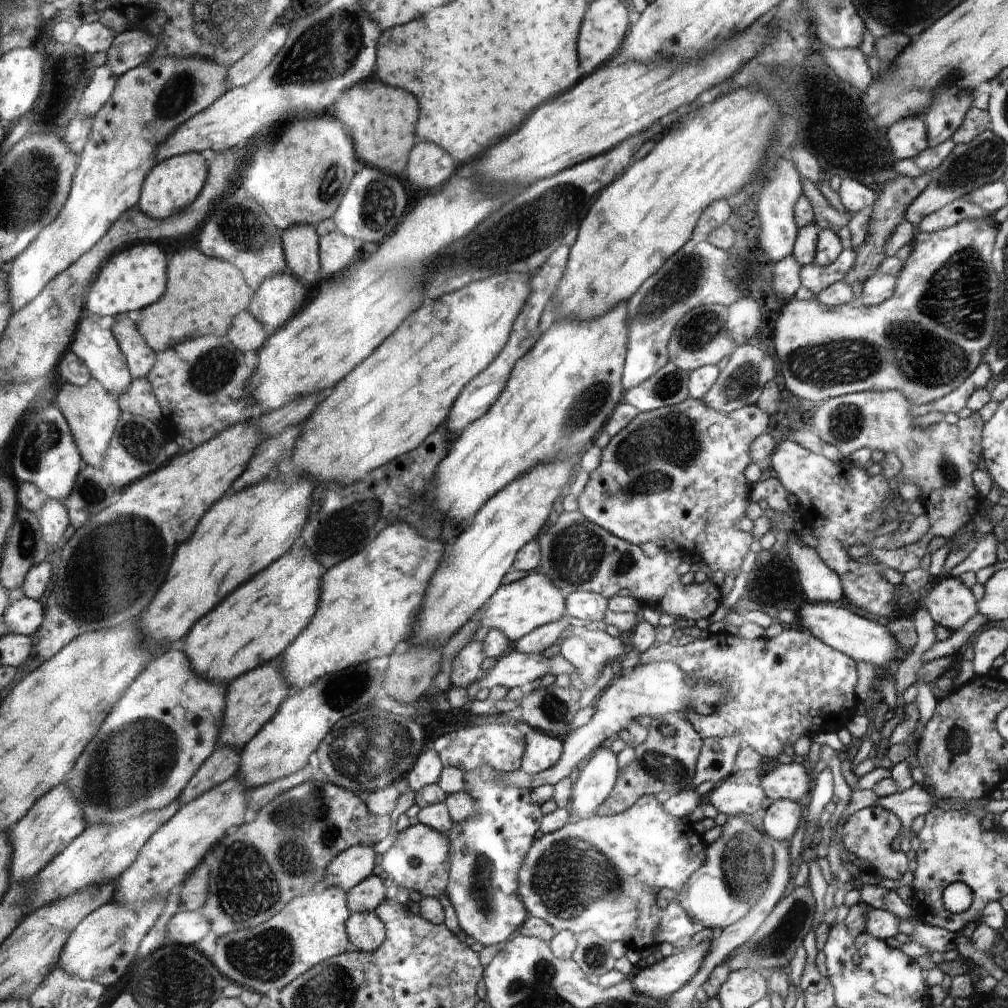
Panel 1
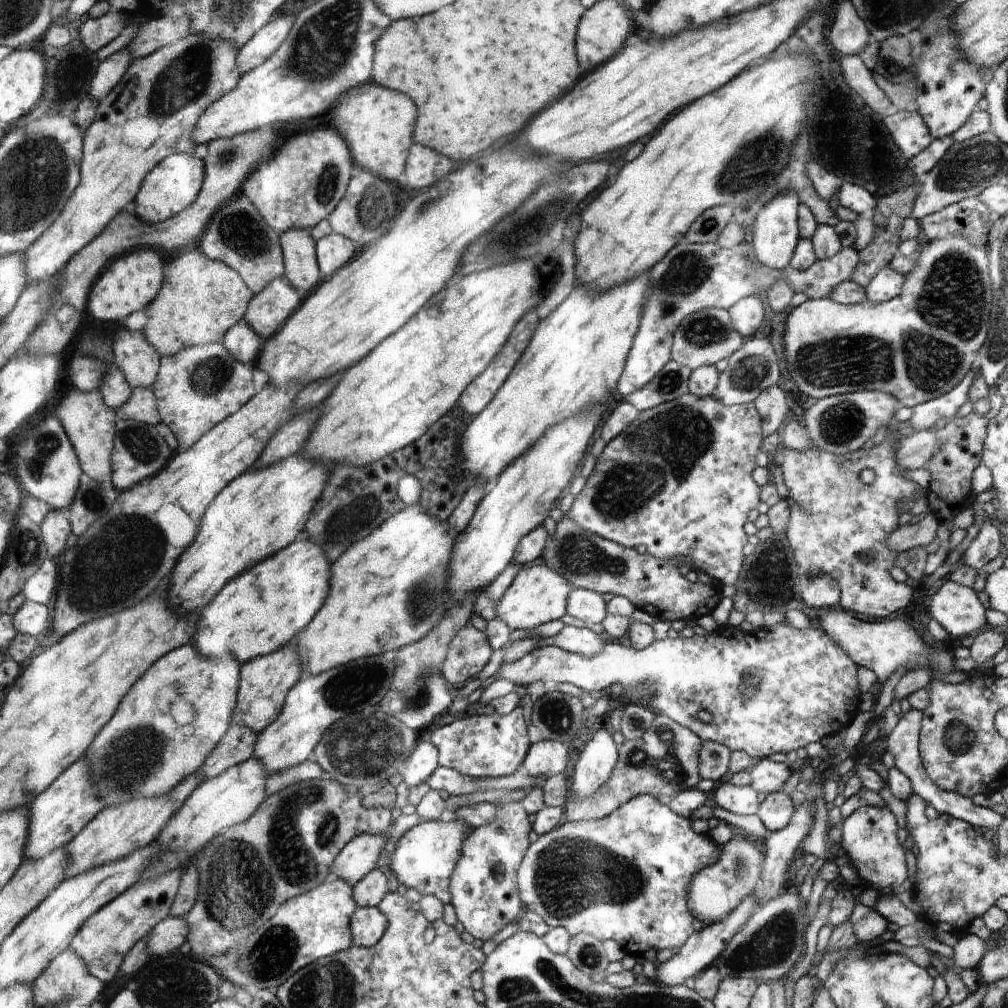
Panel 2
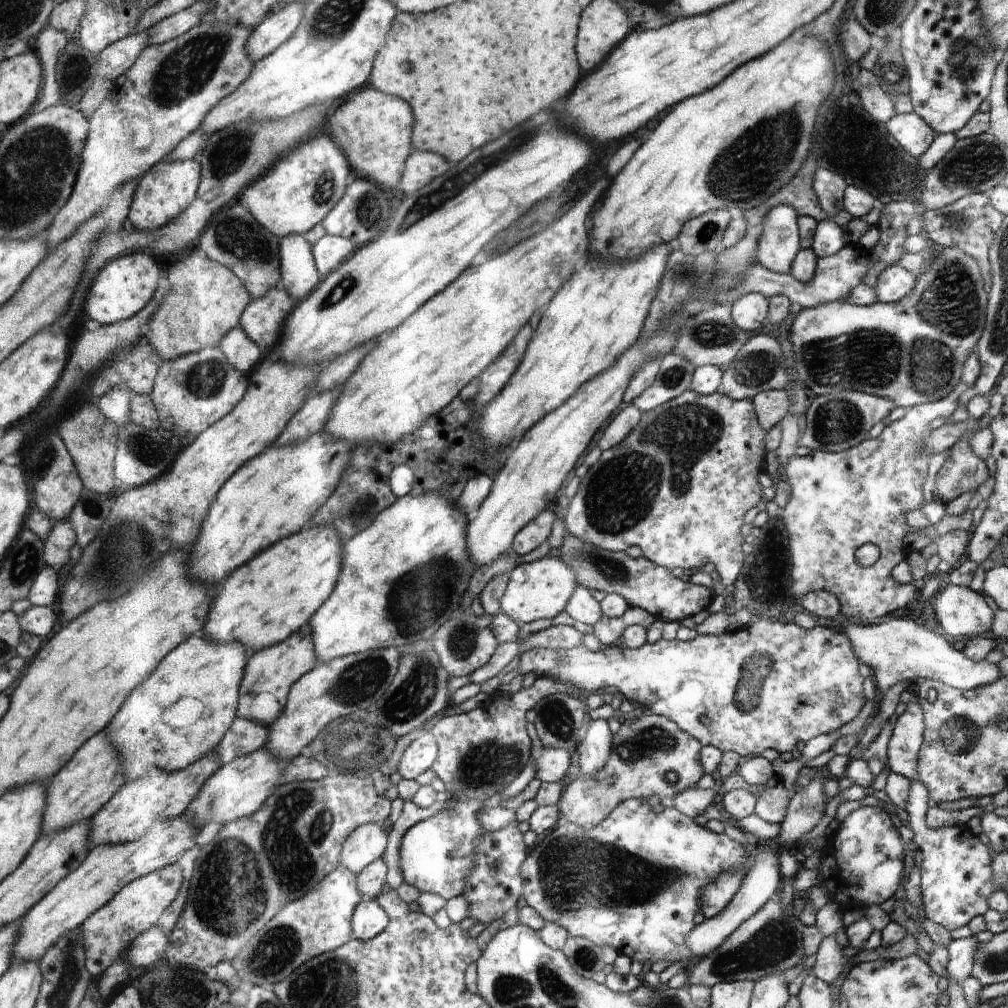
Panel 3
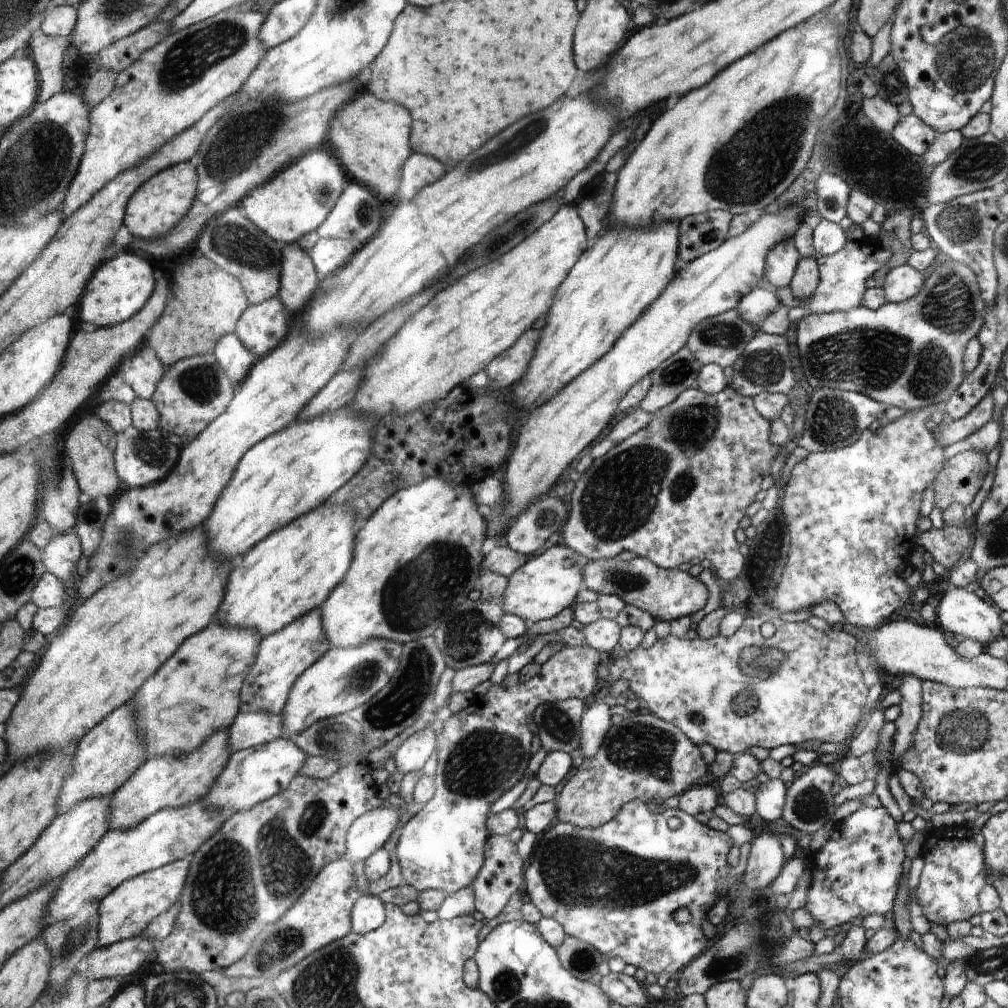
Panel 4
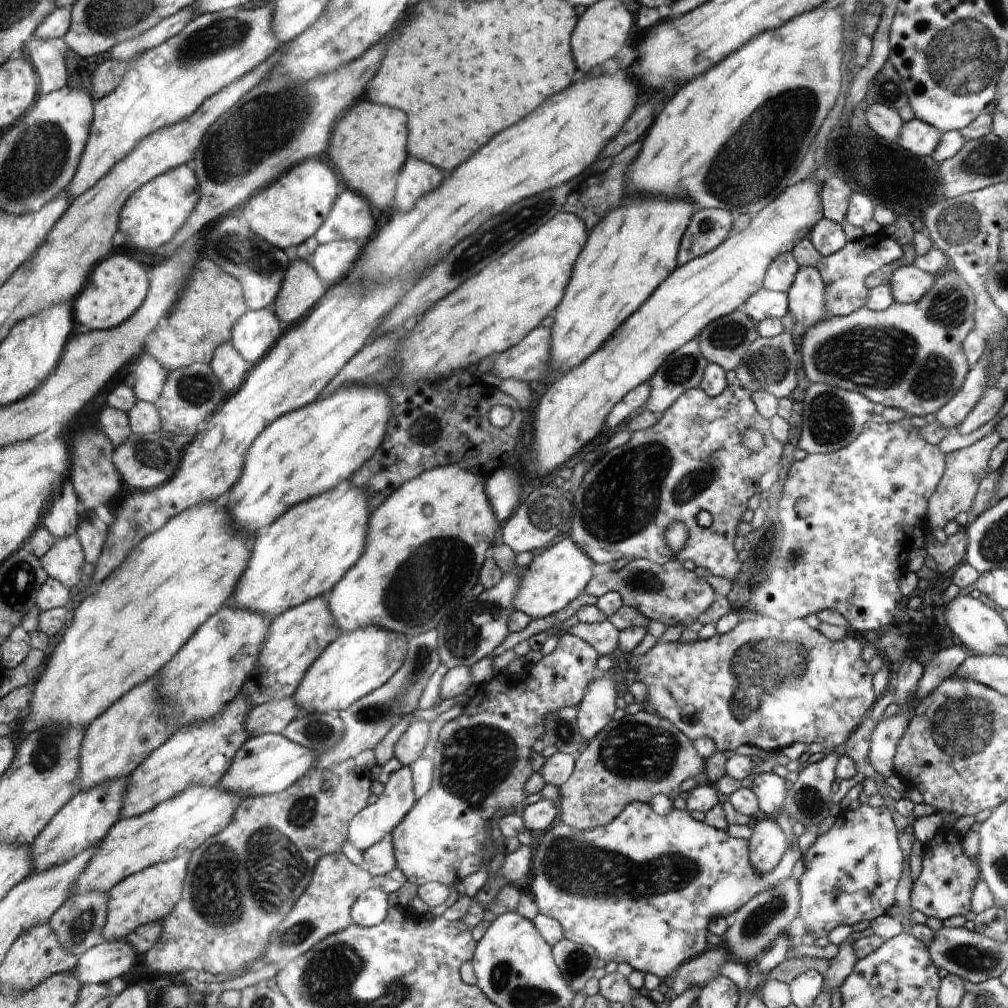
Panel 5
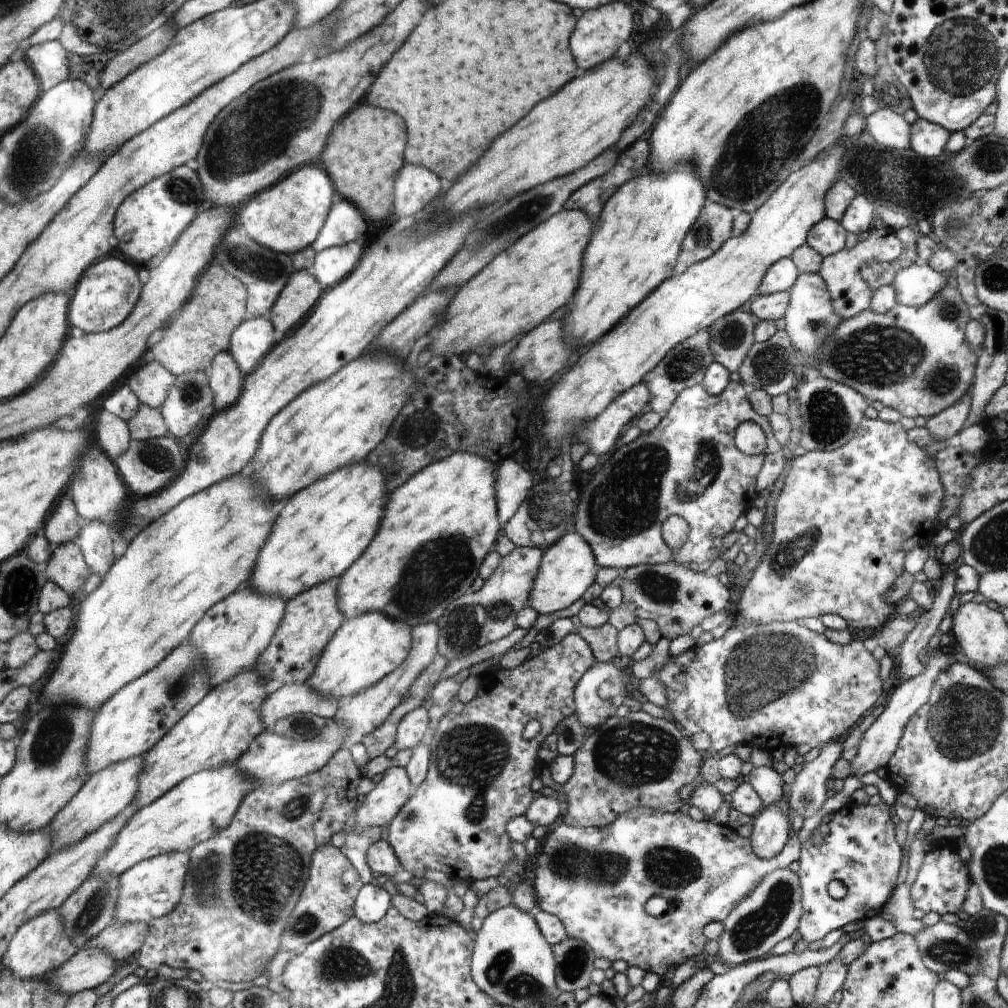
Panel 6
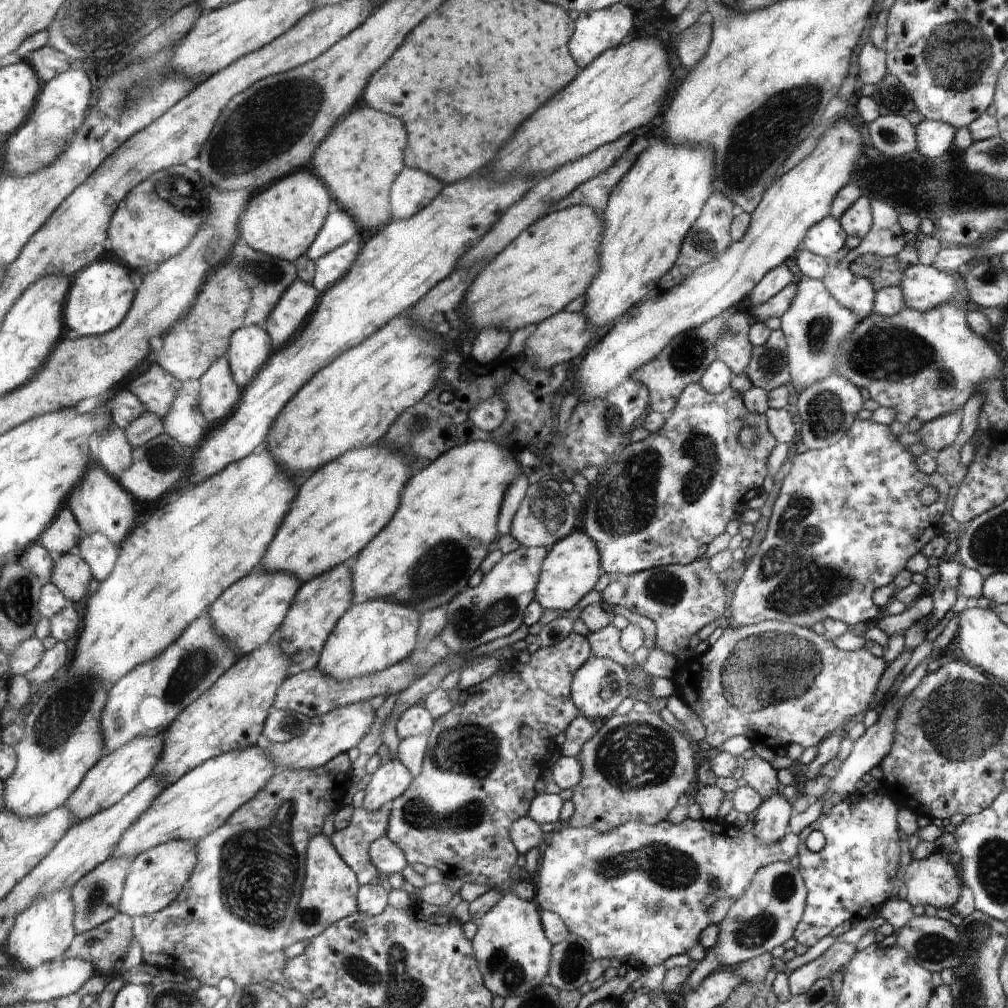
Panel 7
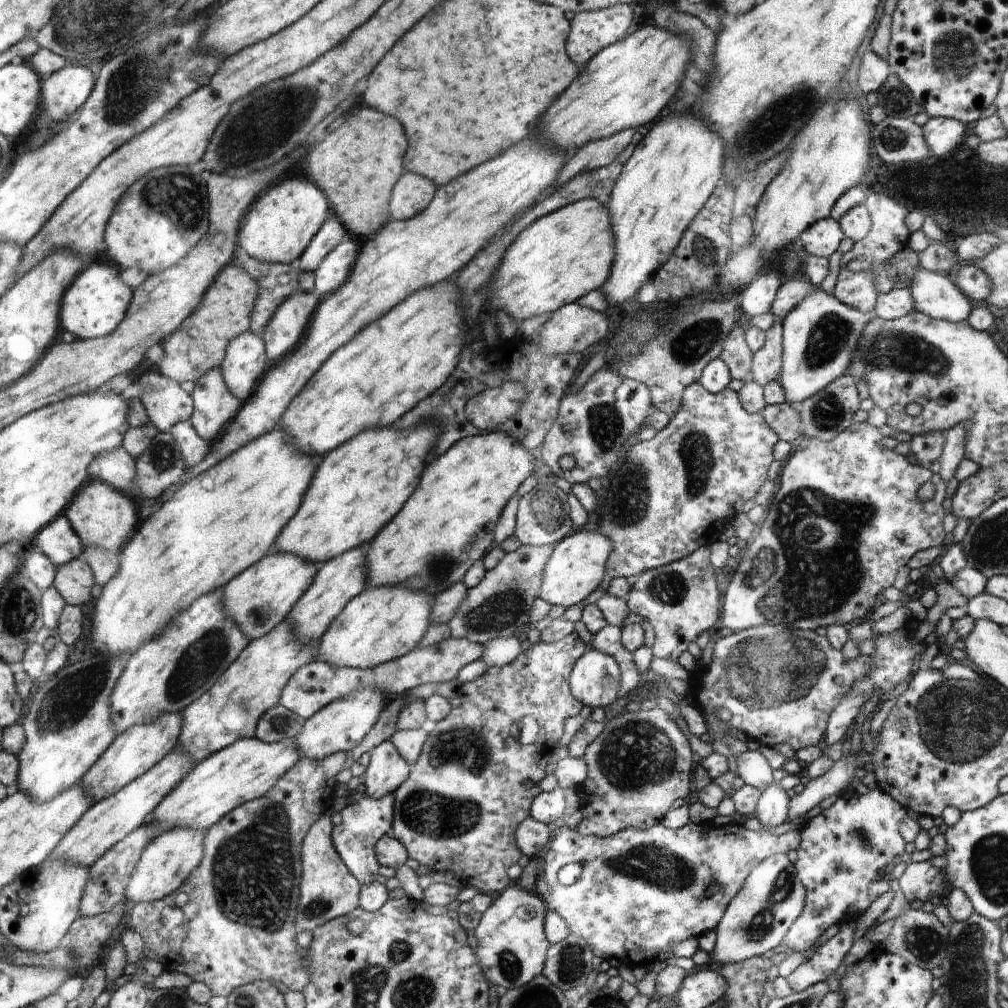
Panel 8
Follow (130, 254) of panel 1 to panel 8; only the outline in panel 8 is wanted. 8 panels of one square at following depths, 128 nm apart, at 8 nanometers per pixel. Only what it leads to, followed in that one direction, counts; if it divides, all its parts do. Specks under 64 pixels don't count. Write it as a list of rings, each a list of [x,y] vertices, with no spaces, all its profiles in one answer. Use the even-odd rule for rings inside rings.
[[[92,260],[63,298],[62,313],[65,330],[84,340],[108,336],[128,316],[132,300],[134,300],[134,290],[122,280],[120,270],[106,264],[94,264]]]

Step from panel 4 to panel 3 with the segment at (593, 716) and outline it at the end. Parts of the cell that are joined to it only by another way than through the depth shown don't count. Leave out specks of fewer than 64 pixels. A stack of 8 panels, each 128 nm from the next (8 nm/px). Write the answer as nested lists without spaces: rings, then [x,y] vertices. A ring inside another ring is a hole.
[[[588,719],[585,735],[578,744],[580,770],[583,778],[594,778],[606,766],[612,750],[612,732],[608,730],[606,720]]]

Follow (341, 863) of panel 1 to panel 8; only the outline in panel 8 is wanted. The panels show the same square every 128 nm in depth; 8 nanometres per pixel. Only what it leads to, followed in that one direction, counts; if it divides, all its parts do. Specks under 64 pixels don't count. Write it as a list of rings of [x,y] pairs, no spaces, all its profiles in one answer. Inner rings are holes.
[[[392,741],[377,744],[370,754],[365,772],[365,794],[378,800],[402,786],[410,774],[412,764],[396,750]]]

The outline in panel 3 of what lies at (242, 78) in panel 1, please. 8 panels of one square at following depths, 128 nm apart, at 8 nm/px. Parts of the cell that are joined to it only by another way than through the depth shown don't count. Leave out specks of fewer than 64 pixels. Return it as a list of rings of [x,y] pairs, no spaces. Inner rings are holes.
[[[289,3],[255,26],[246,44],[248,58],[253,63],[262,61],[294,34],[303,18],[303,5]]]

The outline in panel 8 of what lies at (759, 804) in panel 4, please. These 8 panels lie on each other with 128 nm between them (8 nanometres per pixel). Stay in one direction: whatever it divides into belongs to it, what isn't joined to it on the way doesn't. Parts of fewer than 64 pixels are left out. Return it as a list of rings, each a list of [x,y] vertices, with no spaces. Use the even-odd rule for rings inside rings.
[[[749,750],[737,756],[737,765],[738,776],[746,785],[752,785],[763,791],[775,782],[772,778],[772,769],[759,750]]]

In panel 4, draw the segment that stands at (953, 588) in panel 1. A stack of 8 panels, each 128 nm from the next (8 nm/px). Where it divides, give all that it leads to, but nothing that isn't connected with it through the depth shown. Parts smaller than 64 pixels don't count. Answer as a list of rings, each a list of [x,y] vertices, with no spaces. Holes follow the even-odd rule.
[[[964,587],[949,590],[936,612],[936,622],[945,631],[977,640],[983,645],[1003,634],[1002,614],[992,607],[992,602],[968,592]]]

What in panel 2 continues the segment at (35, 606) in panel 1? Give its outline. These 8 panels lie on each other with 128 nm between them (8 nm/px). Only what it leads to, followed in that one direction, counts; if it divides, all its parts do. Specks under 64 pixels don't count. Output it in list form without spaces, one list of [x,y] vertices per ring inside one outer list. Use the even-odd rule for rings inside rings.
[[[28,600],[24,604],[24,608],[19,609],[13,617],[16,628],[20,630],[20,633],[39,638],[48,633],[50,620],[52,620],[48,606]]]

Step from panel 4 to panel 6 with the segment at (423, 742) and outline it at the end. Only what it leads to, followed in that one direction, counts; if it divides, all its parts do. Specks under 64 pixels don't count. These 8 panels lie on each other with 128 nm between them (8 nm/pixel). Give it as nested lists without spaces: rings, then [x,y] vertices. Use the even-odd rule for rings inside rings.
[[[428,705],[416,707],[405,714],[399,722],[394,747],[399,750],[412,749],[424,741],[430,731]]]

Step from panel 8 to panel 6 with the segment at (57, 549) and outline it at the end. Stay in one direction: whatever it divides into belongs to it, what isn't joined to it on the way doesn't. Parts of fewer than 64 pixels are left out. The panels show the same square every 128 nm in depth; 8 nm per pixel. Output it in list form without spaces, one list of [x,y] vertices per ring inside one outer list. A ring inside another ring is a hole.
[[[69,493],[49,518],[46,528],[47,538],[56,546],[75,543],[81,536],[84,521],[79,514],[79,508]]]

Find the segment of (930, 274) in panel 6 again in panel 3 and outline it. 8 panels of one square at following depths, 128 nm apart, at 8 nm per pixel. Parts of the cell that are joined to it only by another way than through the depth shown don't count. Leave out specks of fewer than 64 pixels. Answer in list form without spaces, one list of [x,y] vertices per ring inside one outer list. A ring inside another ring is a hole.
[[[899,264],[889,266],[876,281],[876,300],[881,303],[898,302],[915,287],[916,279],[915,274]]]

